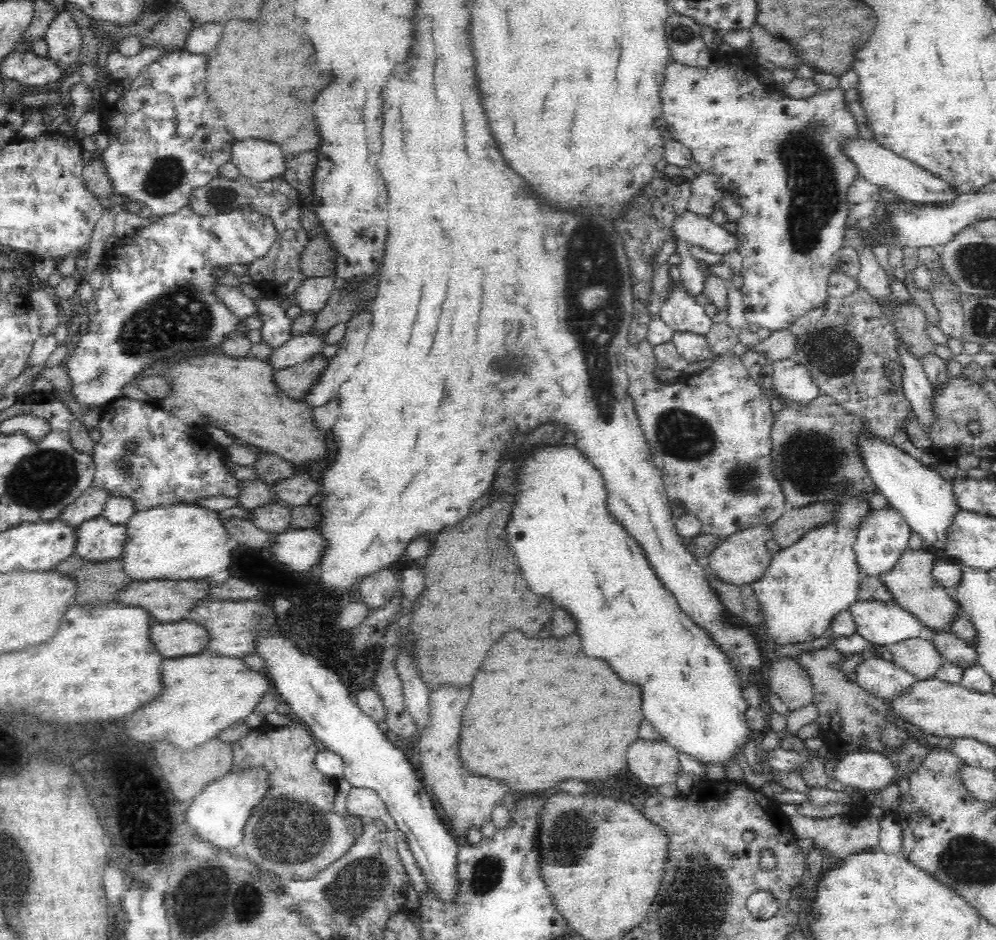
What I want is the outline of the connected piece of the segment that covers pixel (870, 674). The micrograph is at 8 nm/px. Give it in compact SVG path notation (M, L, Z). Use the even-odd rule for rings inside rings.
M865 658L855 668L857 683L868 693L885 702L894 702L907 695L916 677L882 658Z

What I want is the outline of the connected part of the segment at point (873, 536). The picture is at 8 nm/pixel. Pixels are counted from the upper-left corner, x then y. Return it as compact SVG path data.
M890 506L877 511L869 511L861 524L862 527L857 530L856 542L852 546L856 555L856 566L858 566L860 576L878 579L880 575L887 574L896 566L907 549L911 529L903 516Z

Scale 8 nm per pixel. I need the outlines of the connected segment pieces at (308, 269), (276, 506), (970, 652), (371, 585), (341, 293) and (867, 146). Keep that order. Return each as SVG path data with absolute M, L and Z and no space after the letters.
M325 231L309 238L300 260L300 268L308 279L334 276L335 265L338 264L335 248Z
M280 502L252 509L249 517L256 527L268 534L277 536L284 531L294 529L289 506Z
M936 631L933 641L938 652L943 656L943 662L962 667L963 669L979 664L979 655L972 644L962 640L951 631Z
M388 568L374 570L359 582L360 597L372 609L387 604L400 589L400 578Z
M376 269L361 279L338 279L328 302L317 312L312 333L328 332L340 322L347 323L361 311L370 308L379 287L379 271Z
M854 139L852 142L848 142L846 153L855 161L859 174L868 182L891 189L908 203L945 205L960 196L960 194L956 194L951 184L924 170L915 162L898 156L893 150L884 148L876 140Z

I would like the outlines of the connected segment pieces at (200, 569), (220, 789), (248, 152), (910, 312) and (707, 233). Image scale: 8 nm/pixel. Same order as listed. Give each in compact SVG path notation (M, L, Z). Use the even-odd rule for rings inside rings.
M181 501L150 510L137 512L126 525L127 546L123 552L123 565L127 575L136 581L149 580L198 580L210 577L218 570L226 570L232 564L232 548L236 547L227 520L220 519L216 510L208 510L195 503Z
M263 765L231 770L205 786L204 790L193 798L187 808L187 823L194 828L196 834L212 842L214 846L224 850L236 848L242 840L242 830L249 821L252 809L261 803L270 787L271 771Z
M240 140L231 148L231 161L242 175L256 181L280 178L287 169L287 158L276 144L264 140Z
M898 302L895 313L889 315L889 318L901 340L905 340L916 358L921 359L924 355L932 354L935 343L927 334L928 324L920 307L912 302Z
M684 211L673 222L674 236L690 245L700 246L712 254L732 254L738 246L736 235L728 233L711 219Z

